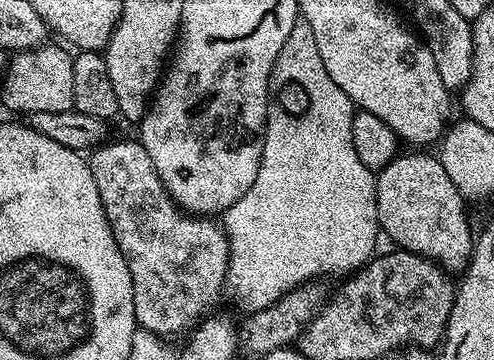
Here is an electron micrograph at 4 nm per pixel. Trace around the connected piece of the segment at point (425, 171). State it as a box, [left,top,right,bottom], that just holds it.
[376,153,475,275]

